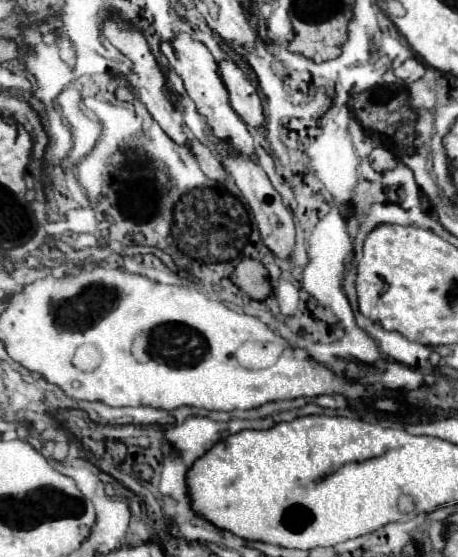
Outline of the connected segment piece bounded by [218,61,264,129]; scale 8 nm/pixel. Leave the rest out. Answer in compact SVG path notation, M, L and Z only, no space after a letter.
M222 61L218 69L220 69L220 77L228 89L232 109L242 117L242 121L248 127L262 129L264 115L262 115L262 99L258 95L258 89L246 79L244 71L238 69L232 61Z

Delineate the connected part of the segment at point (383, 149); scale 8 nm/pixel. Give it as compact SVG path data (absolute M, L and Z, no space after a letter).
M378 145L370 153L370 165L374 171L390 171L396 167L396 157L386 145Z

